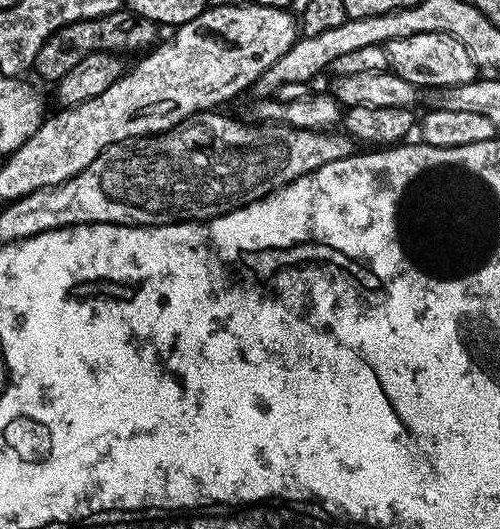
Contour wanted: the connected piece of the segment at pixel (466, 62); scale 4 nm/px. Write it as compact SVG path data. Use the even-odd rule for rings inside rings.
M412 34L408 38L390 40L384 47L390 63L389 71L422 90L460 86L464 82L477 80L480 76L480 69L474 63L472 54L468 54L464 42L456 42L456 38L448 34Z

